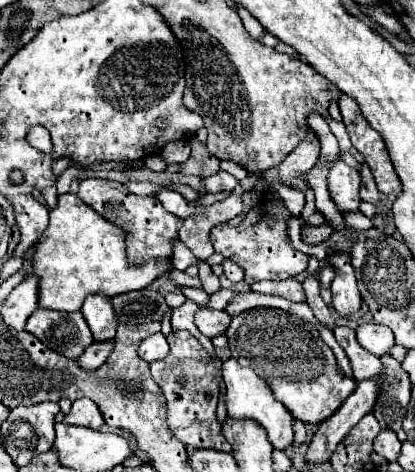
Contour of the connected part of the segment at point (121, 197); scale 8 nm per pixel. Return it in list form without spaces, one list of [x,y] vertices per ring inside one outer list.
[[[84,179],[80,181],[78,197],[94,207],[102,217],[114,221],[116,225],[128,229],[128,257],[130,263],[142,263],[156,257],[170,257],[172,255],[172,241],[178,239],[180,217],[168,213],[156,197],[140,197],[126,189],[126,185],[108,181],[108,179]]]

